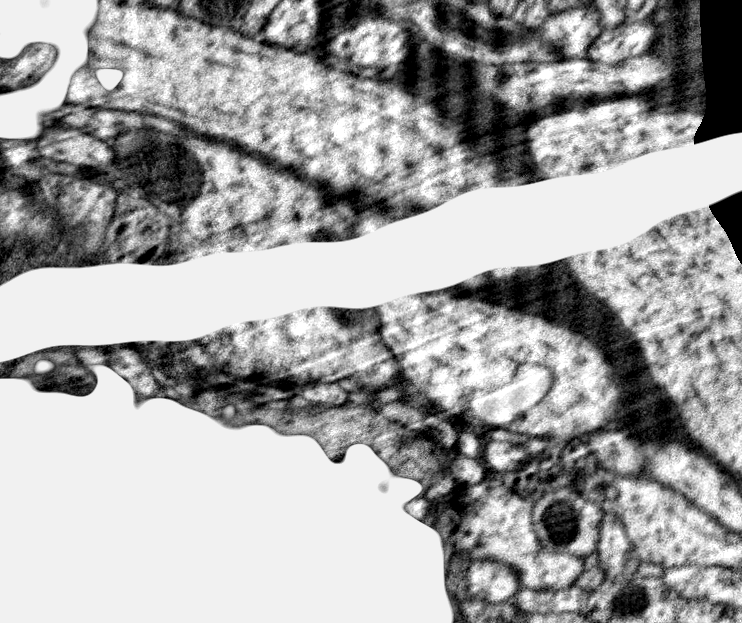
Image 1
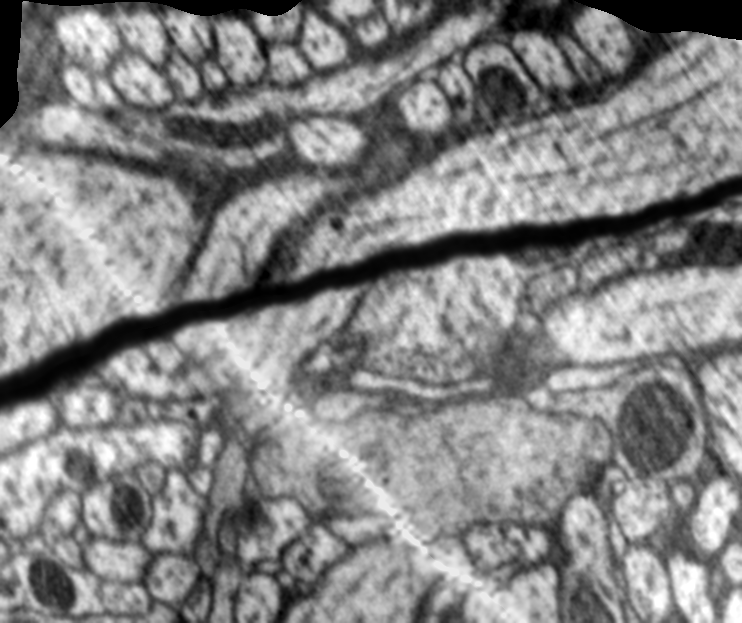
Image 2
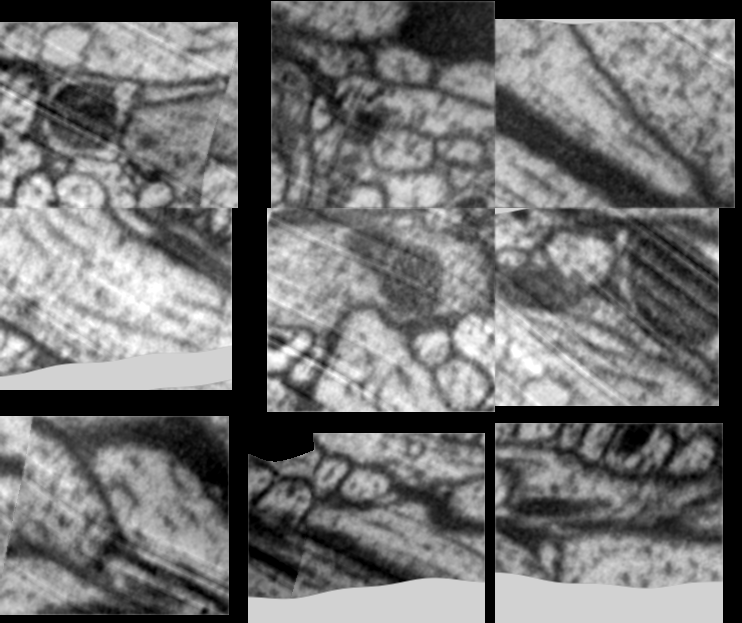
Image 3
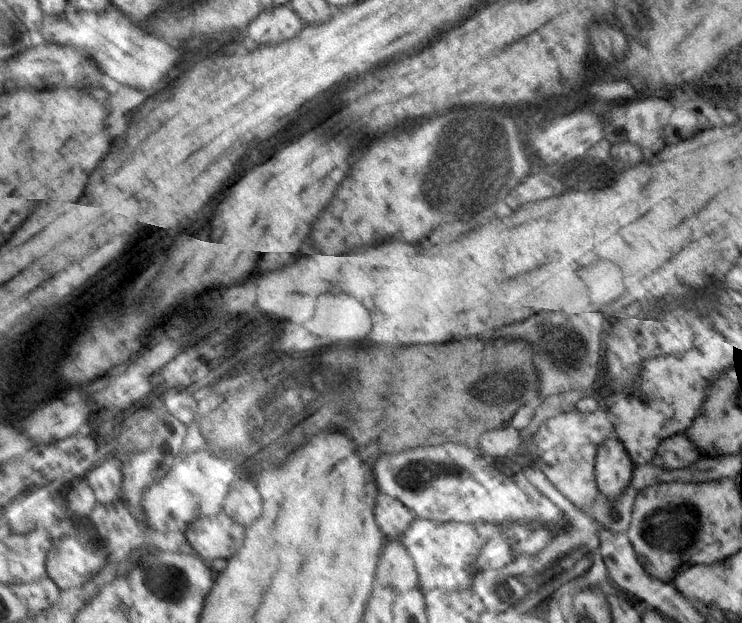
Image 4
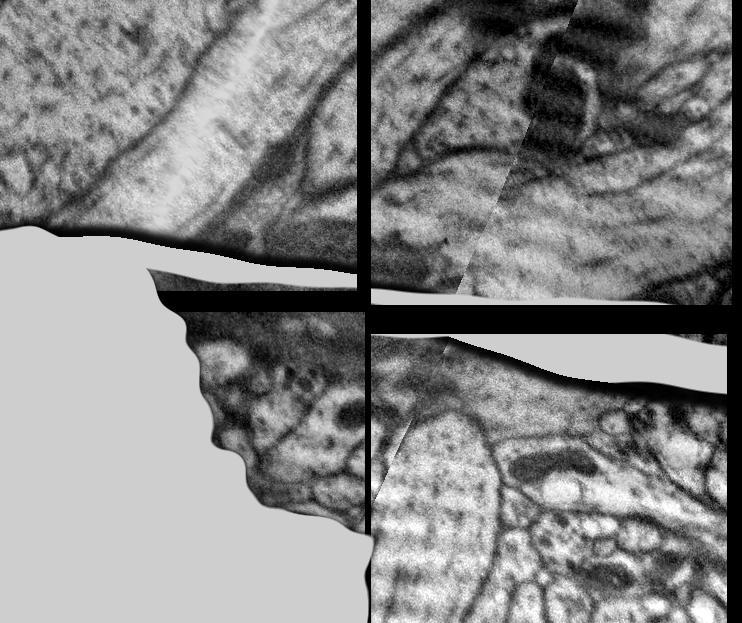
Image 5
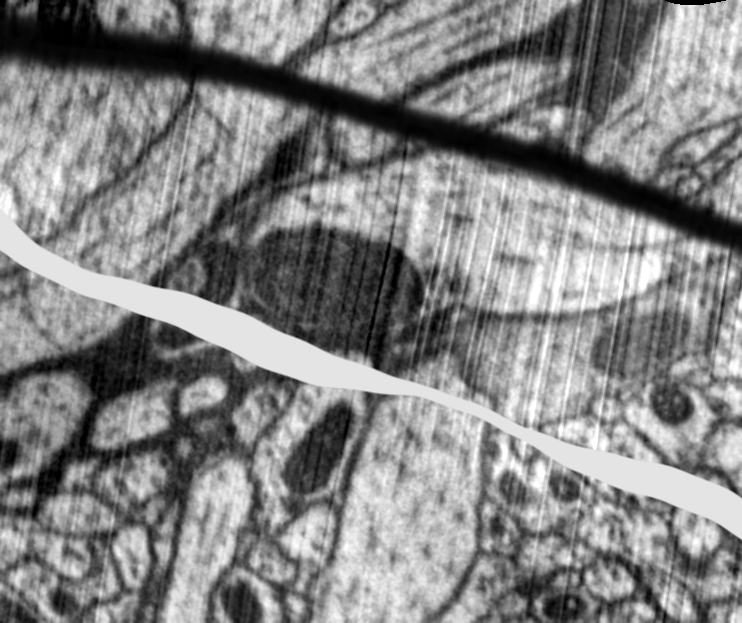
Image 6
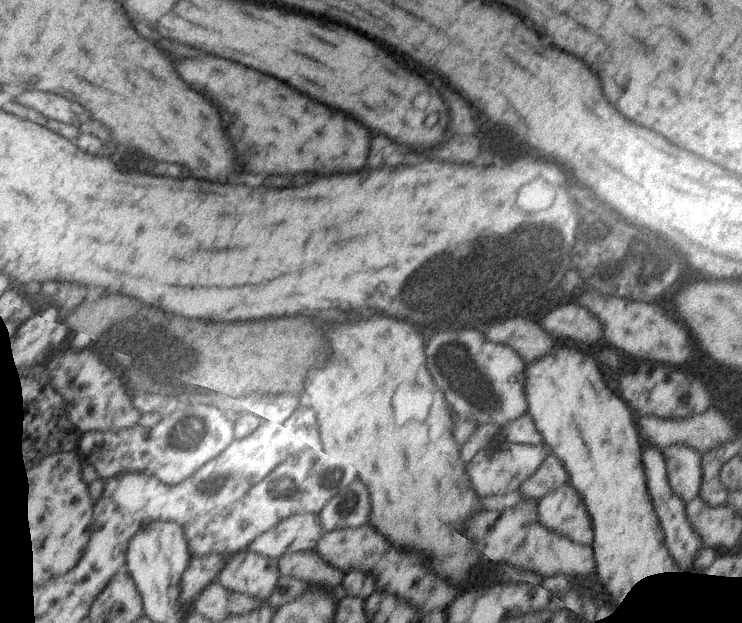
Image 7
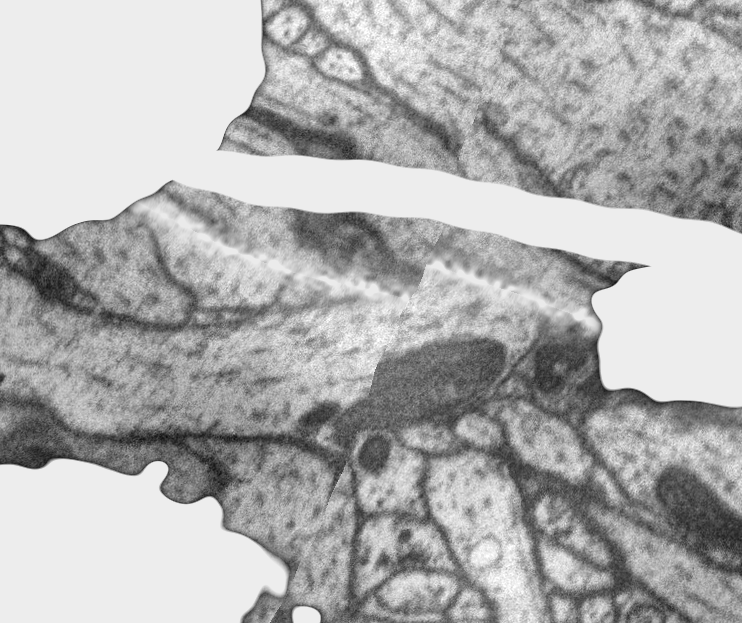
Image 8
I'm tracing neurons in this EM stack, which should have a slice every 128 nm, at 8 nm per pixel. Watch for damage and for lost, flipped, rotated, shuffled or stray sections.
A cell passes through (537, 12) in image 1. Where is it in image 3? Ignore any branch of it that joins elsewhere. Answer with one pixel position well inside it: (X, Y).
(591, 447)

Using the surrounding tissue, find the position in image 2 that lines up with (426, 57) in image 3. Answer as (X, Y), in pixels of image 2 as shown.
(91, 386)

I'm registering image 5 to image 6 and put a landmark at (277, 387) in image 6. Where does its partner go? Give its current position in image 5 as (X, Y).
(315, 348)

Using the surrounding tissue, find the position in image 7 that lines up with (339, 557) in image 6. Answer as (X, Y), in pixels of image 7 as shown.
(465, 482)

